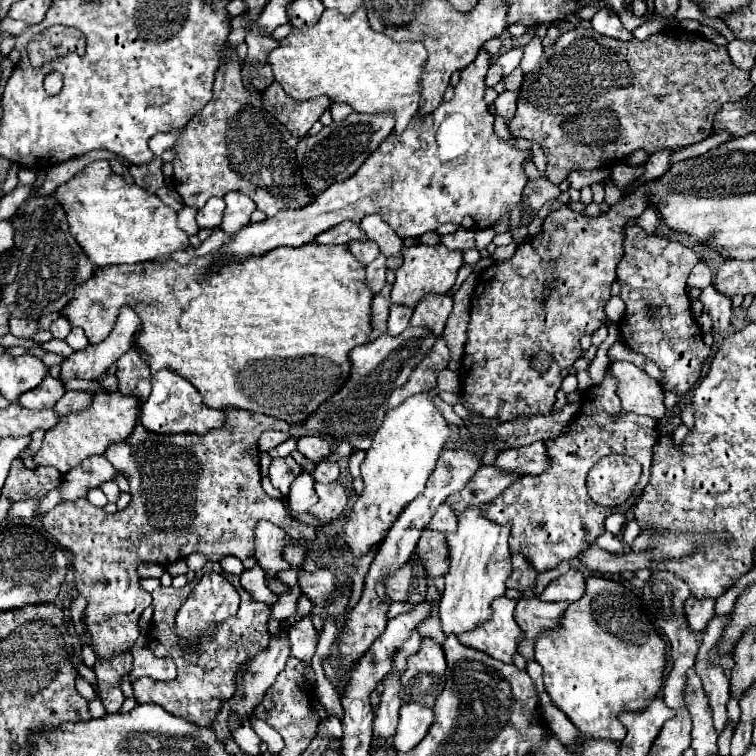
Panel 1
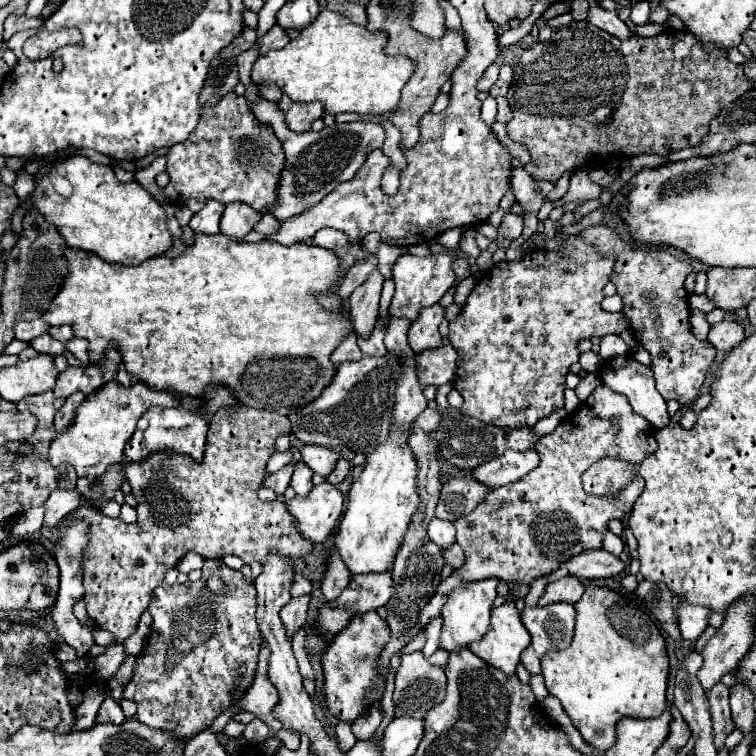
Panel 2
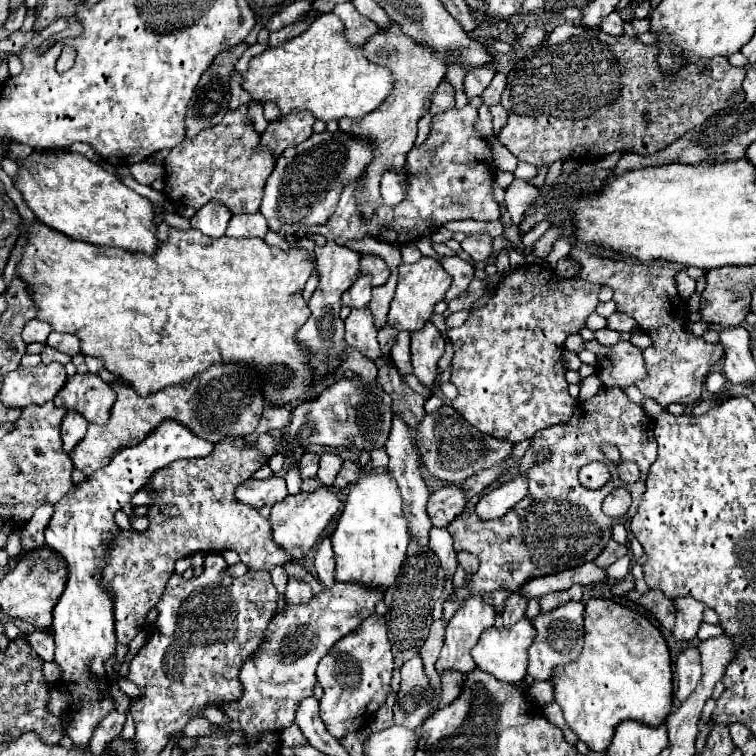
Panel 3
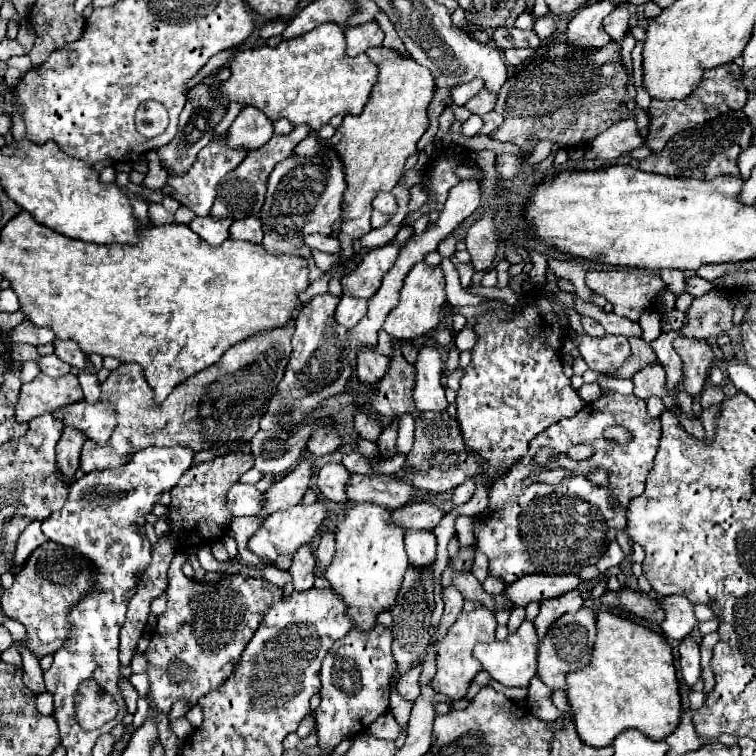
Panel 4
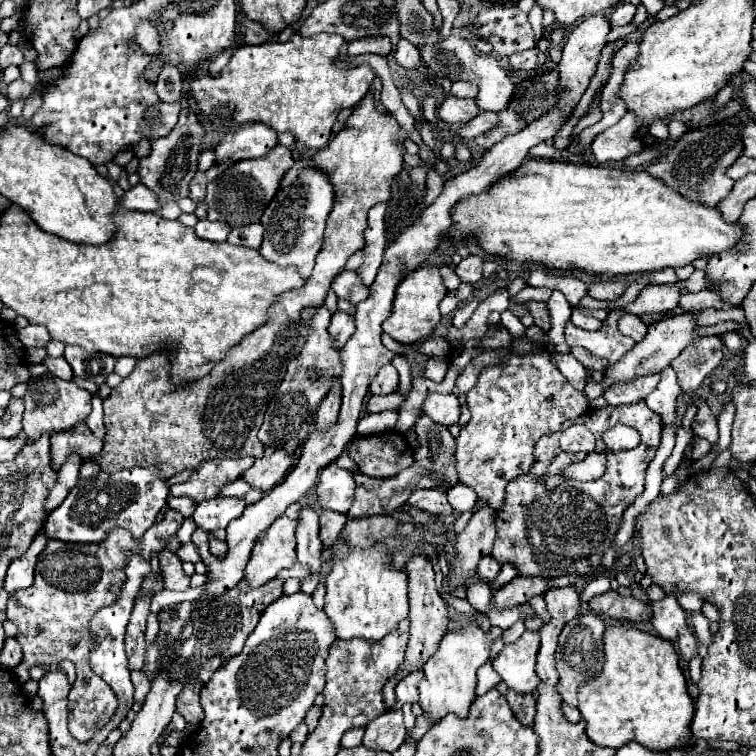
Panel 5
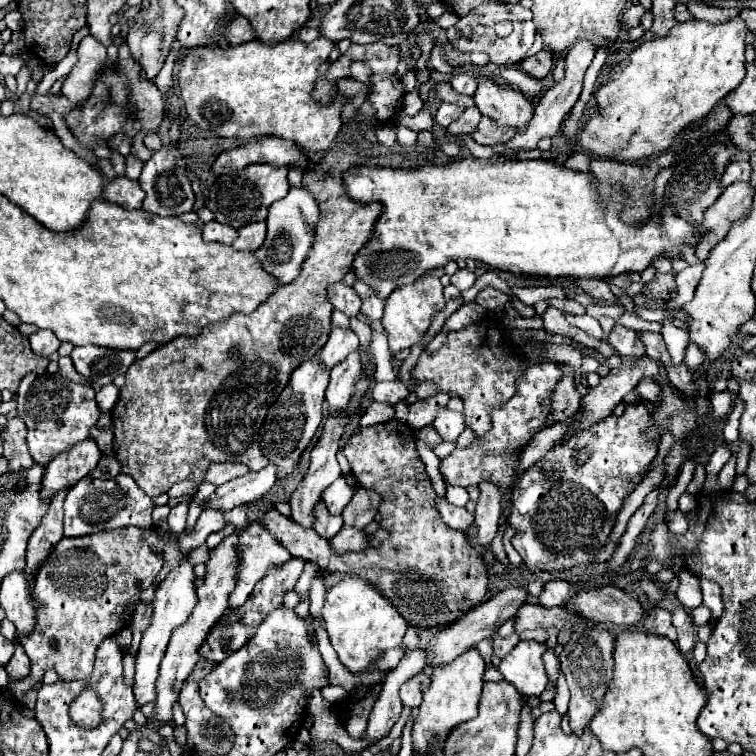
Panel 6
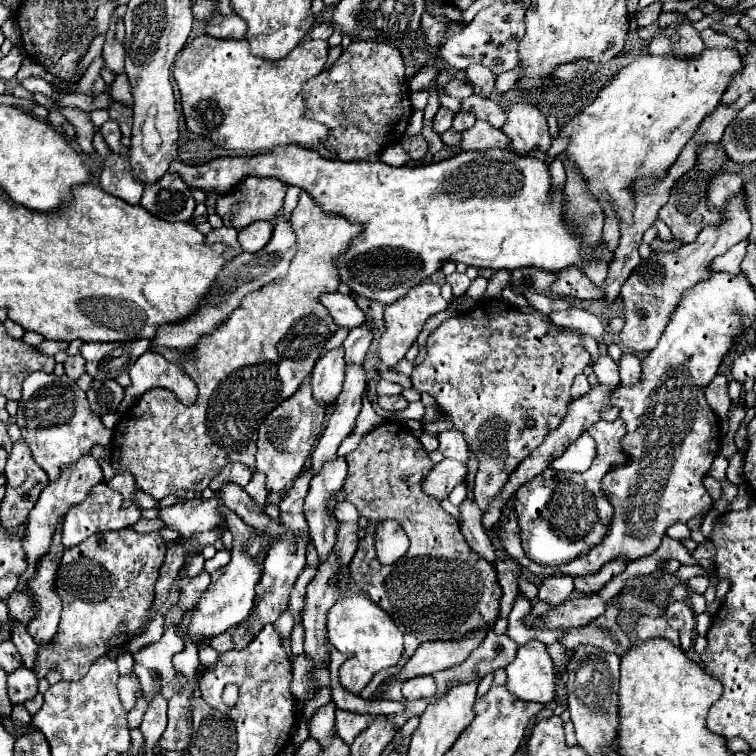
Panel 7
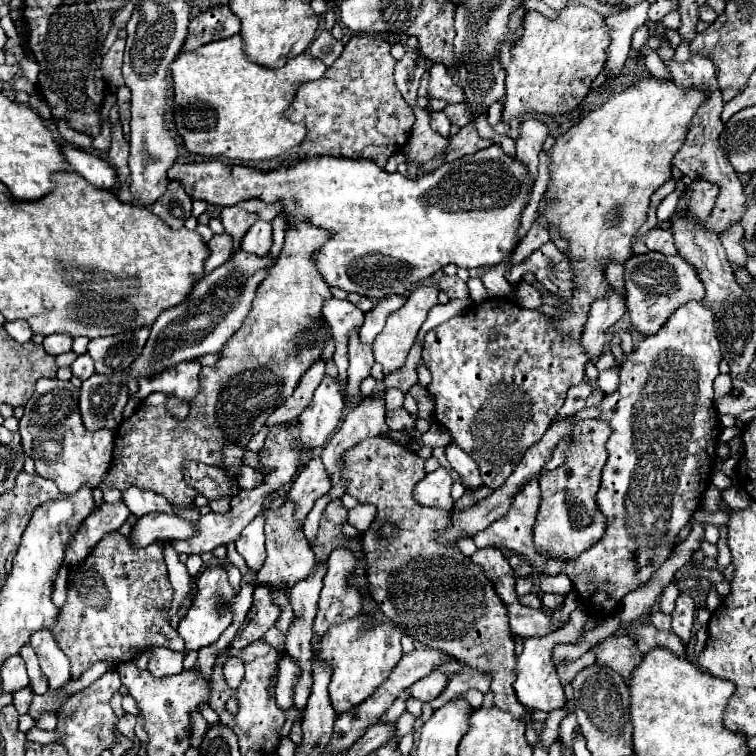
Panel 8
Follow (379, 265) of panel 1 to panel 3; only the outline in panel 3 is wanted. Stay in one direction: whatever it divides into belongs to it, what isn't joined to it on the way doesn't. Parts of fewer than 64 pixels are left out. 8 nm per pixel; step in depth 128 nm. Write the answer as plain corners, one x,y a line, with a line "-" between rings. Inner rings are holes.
370,306
366,308
352,308
350,316
344,320
346,324
346,342
354,348
358,348
364,356
378,358
382,352
376,342
376,326
374,326
374,314

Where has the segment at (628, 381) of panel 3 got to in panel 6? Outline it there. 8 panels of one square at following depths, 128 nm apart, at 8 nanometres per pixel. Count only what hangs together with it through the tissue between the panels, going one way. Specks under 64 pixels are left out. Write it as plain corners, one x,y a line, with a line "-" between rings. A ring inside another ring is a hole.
614,326
612,332
602,338
602,342
608,342
622,358
636,358
644,354
644,344
638,340
636,332
624,326

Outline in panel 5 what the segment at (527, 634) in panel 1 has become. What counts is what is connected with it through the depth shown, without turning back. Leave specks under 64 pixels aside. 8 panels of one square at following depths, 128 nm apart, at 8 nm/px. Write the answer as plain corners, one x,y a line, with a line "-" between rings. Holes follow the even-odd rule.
596,614
576,616
574,620
566,622
560,638
558,638
558,652
556,652
556,668
558,668
558,694
570,706
576,706
576,688
584,680
592,680
602,670
602,634
604,634
604,620

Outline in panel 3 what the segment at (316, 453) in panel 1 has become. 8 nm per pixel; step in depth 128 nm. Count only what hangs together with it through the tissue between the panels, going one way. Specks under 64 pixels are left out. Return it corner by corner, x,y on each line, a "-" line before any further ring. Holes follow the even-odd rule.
324,452
320,454
320,470
318,470
318,480
324,484
324,486
332,486
334,484
334,478
338,474
342,466
342,458
338,454
330,454
330,452

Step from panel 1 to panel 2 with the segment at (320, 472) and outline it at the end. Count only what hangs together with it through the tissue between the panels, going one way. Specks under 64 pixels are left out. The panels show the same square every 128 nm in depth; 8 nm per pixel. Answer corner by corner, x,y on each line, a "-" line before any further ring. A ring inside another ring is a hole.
340,458
340,460
338,460
338,464
334,466
334,470
326,476
326,480
328,480
330,484
334,484
334,486
336,486
336,484
340,484
346,476
348,476
348,462
346,462
344,458

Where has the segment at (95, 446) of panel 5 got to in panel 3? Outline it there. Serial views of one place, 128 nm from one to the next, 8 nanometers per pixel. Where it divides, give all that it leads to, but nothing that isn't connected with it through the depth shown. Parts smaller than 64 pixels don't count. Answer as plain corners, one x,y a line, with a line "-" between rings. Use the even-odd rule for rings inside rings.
74,374
62,386
62,392
54,398
56,406
66,406
80,412
88,422
104,424
108,420
108,410
116,400
116,392
100,380
98,374

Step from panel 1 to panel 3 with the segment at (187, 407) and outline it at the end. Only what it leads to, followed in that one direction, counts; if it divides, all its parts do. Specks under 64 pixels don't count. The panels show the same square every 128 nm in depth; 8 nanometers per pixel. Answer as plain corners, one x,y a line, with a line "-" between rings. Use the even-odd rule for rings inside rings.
162,420
150,436
146,436
136,446
122,448
118,456
106,468
92,472
84,482
70,488
70,492
60,500
48,528
46,544
58,552
68,566
66,588
54,608
52,632
56,640
56,664
62,668
62,680
66,691
70,692
70,726
68,734
76,746
86,746
92,738
92,730
112,708
112,696
106,684
104,660
114,654
116,634
114,634
114,612
110,592
98,586
104,568
104,554
108,544
118,532
114,524
114,512
130,502
130,498
148,484
148,478
180,458
204,458
212,452
214,444
194,436
186,426
176,420

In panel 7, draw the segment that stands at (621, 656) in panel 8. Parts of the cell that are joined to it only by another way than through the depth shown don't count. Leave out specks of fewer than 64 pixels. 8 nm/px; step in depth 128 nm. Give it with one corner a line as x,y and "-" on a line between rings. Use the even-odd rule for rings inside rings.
677,522
668,528
666,535
682,542
682,540
690,539
690,530
687,524
-
610,604
608,610
598,620
586,624
582,628
562,630
562,634
566,636
562,640
562,644
570,650
574,650
578,644
592,644
606,652
614,652
614,654
622,656
632,644
630,644
628,636
616,624
616,616
618,616
618,604

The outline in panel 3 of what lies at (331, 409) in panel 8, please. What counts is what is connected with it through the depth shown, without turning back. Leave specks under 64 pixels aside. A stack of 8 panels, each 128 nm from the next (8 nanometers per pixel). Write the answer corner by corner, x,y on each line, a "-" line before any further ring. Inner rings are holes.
360,276
344,294
342,294
342,304
350,306
350,308
362,308
370,302
370,294
372,286
370,286
370,276

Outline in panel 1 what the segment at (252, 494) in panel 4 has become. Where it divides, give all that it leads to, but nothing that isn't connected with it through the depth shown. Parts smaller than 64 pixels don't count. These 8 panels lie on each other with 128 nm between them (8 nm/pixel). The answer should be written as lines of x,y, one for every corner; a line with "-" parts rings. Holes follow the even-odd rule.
292,456
272,458
270,468
268,468
268,476
270,476
274,488
278,488
284,496
288,496
290,484
298,478
298,474
300,474
300,466
296,464
296,460

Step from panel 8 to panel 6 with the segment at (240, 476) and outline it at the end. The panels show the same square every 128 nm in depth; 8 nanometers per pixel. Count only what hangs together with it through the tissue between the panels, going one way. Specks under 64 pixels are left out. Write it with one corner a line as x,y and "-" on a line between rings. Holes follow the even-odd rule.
230,462
230,464
210,464
206,476
202,482
210,482
210,484
224,484
224,482
230,482
232,478
236,478
238,474
246,474
250,468
246,464
238,464
238,462

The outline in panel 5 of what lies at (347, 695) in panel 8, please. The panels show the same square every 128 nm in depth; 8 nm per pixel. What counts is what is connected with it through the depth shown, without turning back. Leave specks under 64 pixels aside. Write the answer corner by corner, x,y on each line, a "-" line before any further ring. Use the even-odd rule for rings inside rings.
378,542
370,548
350,544
346,546
344,558
340,558
328,572
324,610
334,624
338,638
380,640
396,630
396,624
408,616
408,576
394,568
392,556
394,550
386,542

